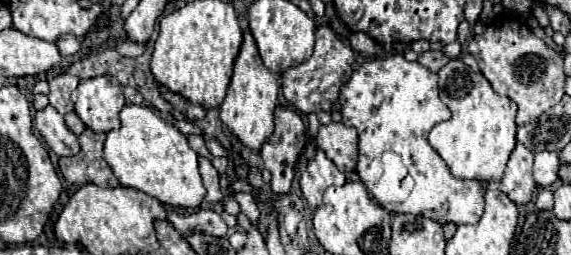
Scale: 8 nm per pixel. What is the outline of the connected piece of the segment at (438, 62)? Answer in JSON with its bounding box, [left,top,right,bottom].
[417,50,447,72]

